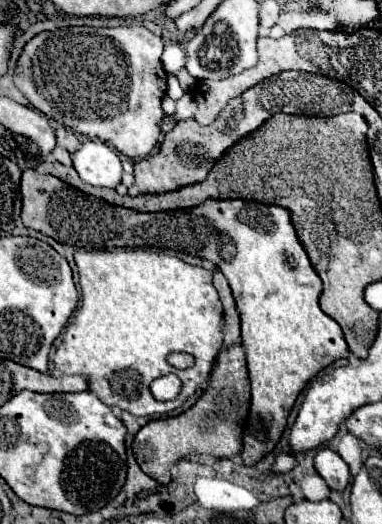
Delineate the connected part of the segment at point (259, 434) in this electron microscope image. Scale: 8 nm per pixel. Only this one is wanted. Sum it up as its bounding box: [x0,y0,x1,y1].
[21,170,349,466]

